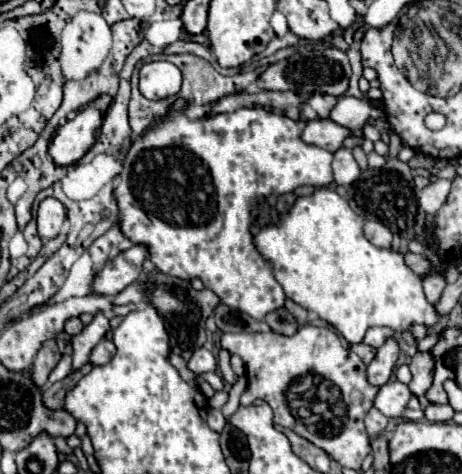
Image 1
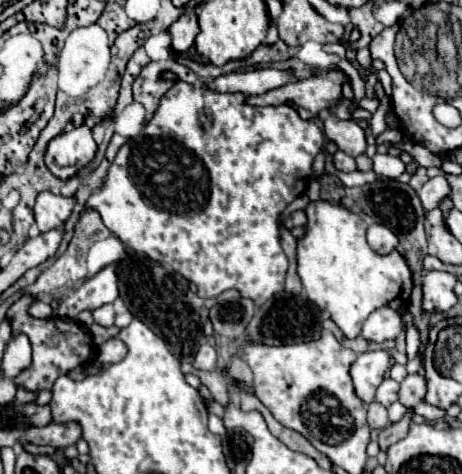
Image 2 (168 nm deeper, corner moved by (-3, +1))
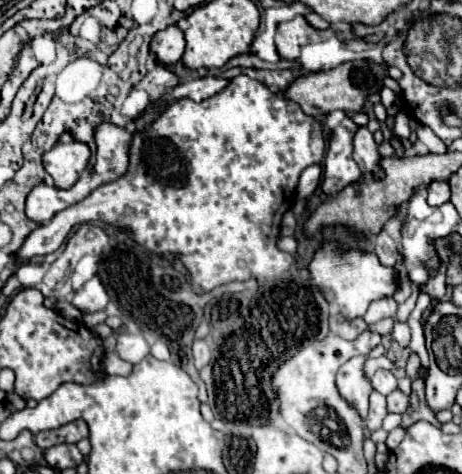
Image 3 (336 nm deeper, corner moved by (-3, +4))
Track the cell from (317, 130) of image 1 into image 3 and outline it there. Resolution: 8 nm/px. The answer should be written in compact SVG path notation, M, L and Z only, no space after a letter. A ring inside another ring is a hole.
M359 126L353 136L353 160L359 164L361 172L381 174L377 144L373 140L373 134L367 130L367 126Z

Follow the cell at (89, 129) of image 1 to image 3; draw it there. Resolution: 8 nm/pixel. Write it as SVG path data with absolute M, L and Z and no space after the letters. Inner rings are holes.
M79 140L67 144L57 142L51 150L43 154L43 166L47 174L53 176L55 186L71 188L89 162L89 146Z

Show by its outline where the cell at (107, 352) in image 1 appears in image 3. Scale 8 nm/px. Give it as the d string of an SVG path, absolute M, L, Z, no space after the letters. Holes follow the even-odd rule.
M119 334L117 336L117 348L115 352L131 362L131 364L137 364L139 360L143 360L143 356L149 354L149 342L141 336L141 334Z

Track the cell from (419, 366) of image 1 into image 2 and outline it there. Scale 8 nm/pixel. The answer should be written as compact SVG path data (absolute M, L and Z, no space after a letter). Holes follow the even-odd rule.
M419 373L407 375L399 389L399 403L405 407L415 407L423 399L425 391L427 391L427 387L425 387L423 375L419 375Z

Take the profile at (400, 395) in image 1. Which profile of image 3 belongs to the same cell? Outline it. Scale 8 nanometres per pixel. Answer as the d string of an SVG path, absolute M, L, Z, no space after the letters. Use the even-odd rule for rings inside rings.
M377 370L375 376L371 378L371 384L373 384L373 388L377 392L381 392L383 396L387 396L387 394L391 394L397 388L397 378L389 370Z

